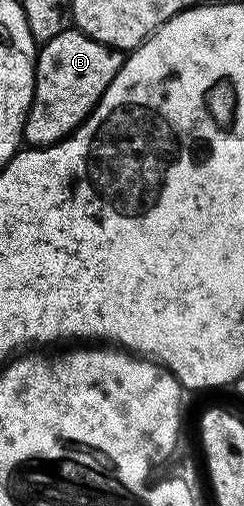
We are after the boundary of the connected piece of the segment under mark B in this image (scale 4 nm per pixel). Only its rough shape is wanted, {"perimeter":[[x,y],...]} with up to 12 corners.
{"perimeter":[[76,27],[42,44],[24,144],[93,114],[122,50]]}

